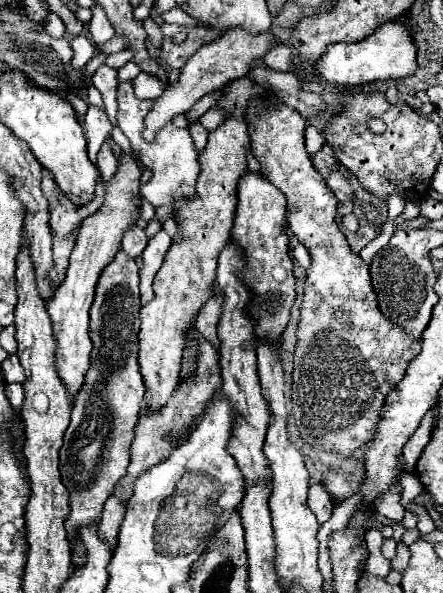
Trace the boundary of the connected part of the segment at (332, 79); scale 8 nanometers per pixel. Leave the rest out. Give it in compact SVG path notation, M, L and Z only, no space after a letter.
M400 16L398 20L380 24L380 28L376 28L364 40L350 46L346 44L346 48L340 48L340 44L332 44L318 62L316 74L326 82L340 86L362 86L374 80L400 80L416 72L416 52L418 48L414 46L412 28L408 28L406 16Z

